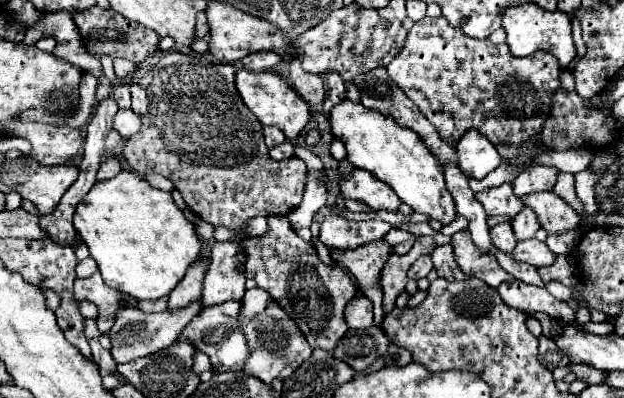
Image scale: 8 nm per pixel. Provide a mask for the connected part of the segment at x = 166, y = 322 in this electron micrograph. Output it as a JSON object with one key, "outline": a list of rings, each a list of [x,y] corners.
{"outline":[[[201,299],[193,301],[191,305],[183,307],[183,309],[167,309],[167,311],[161,311],[161,313],[143,313],[141,309],[121,309],[117,313],[117,319],[115,319],[115,325],[113,329],[107,333],[107,337],[111,339],[113,343],[113,349],[111,349],[111,355],[117,363],[129,363],[133,359],[139,359],[139,357],[147,357],[151,353],[157,353],[169,345],[175,343],[177,335],[181,333],[181,329],[201,311]]]}

